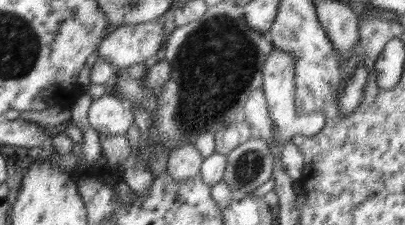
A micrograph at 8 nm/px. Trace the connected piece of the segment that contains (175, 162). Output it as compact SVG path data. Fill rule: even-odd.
M195 144L176 147L169 153L166 172L172 179L183 183L199 173L203 161L204 157Z

